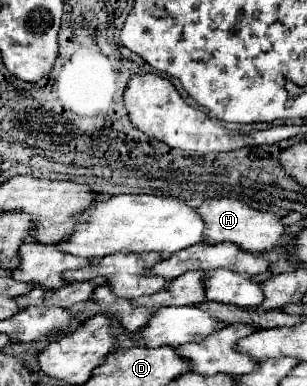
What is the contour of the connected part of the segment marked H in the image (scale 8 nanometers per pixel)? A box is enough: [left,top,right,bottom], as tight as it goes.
[198,198,286,252]

